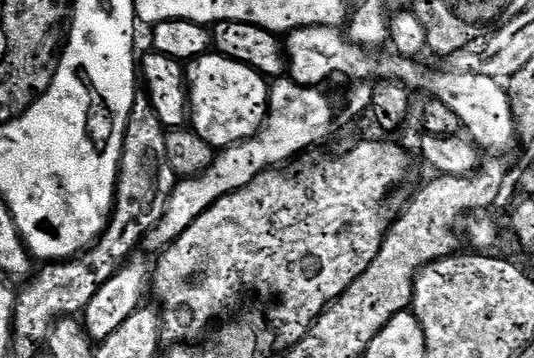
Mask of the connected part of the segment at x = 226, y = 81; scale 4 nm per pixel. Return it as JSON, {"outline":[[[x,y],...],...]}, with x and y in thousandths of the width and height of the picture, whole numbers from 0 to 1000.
{"outline":[[[388,145],[346,187],[356,254],[354,349],[393,408],[414,413],[470,385],[498,338],[506,293],[500,221],[464,179],[427,168],[406,145]]]}

